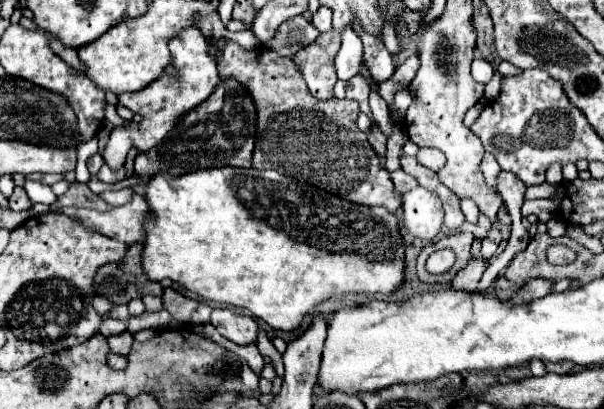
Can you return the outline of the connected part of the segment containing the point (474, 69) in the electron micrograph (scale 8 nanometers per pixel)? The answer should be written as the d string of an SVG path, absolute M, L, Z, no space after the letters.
M474 59L471 64L471 75L475 81L482 84L488 83L493 77L495 69L485 59Z

